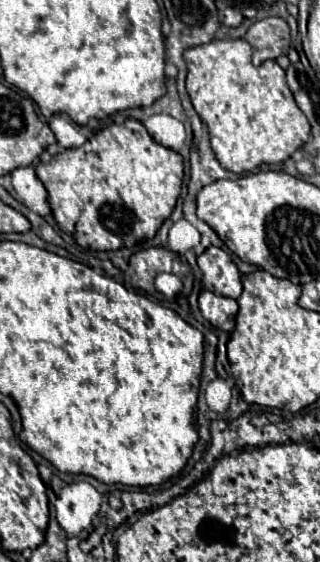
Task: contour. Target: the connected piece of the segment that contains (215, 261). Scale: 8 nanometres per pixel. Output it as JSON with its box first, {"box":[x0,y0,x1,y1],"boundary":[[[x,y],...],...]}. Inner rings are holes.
{"box":[198,247,242,299],"boundary":[[[208,247],[198,257],[198,267],[202,271],[202,283],[208,291],[220,293],[224,297],[238,299],[242,293],[240,271],[228,257],[228,253],[220,247]]]}

